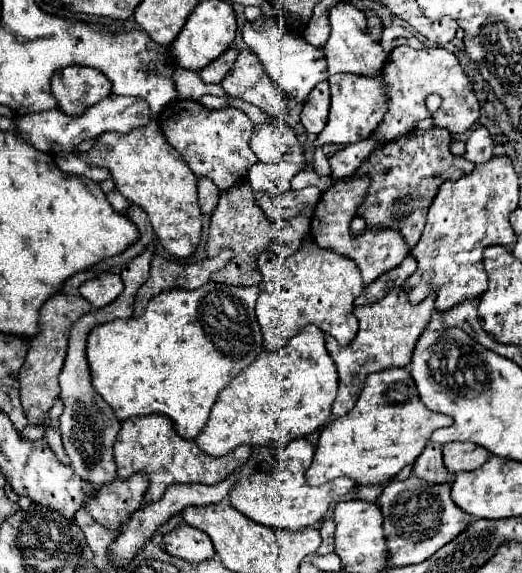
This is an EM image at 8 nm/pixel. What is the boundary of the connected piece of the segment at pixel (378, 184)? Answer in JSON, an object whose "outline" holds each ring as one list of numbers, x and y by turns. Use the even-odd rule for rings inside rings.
{"outline":[[429,128,413,130,383,146,383,150,371,154,371,158,359,166,353,178,367,176,367,198,357,208,357,216,367,222,367,228,393,228,407,242,409,250,419,242,427,222,427,210,445,180,457,180,475,170,475,164,465,158,457,158,449,152,451,134,447,130]]}

